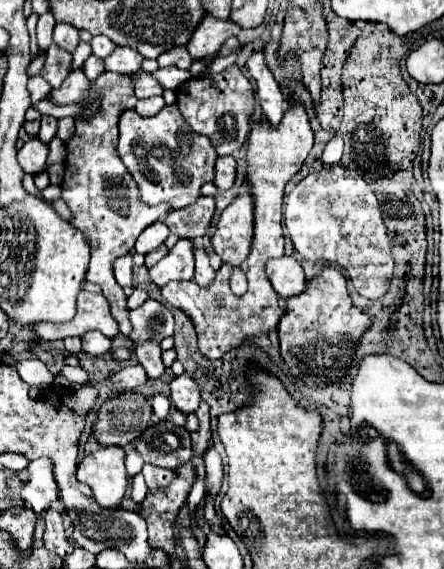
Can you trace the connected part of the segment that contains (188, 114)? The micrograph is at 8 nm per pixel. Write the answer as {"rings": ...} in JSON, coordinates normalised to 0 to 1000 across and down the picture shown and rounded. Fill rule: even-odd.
{"rings":[[[514,116],[505,127],[482,134],[446,134],[428,137],[396,158],[396,183],[414,204],[414,211],[446,232],[477,246],[491,274],[532,271],[559,236],[568,228],[568,200],[572,200],[572,155],[563,141],[541,127],[541,120]]]}

